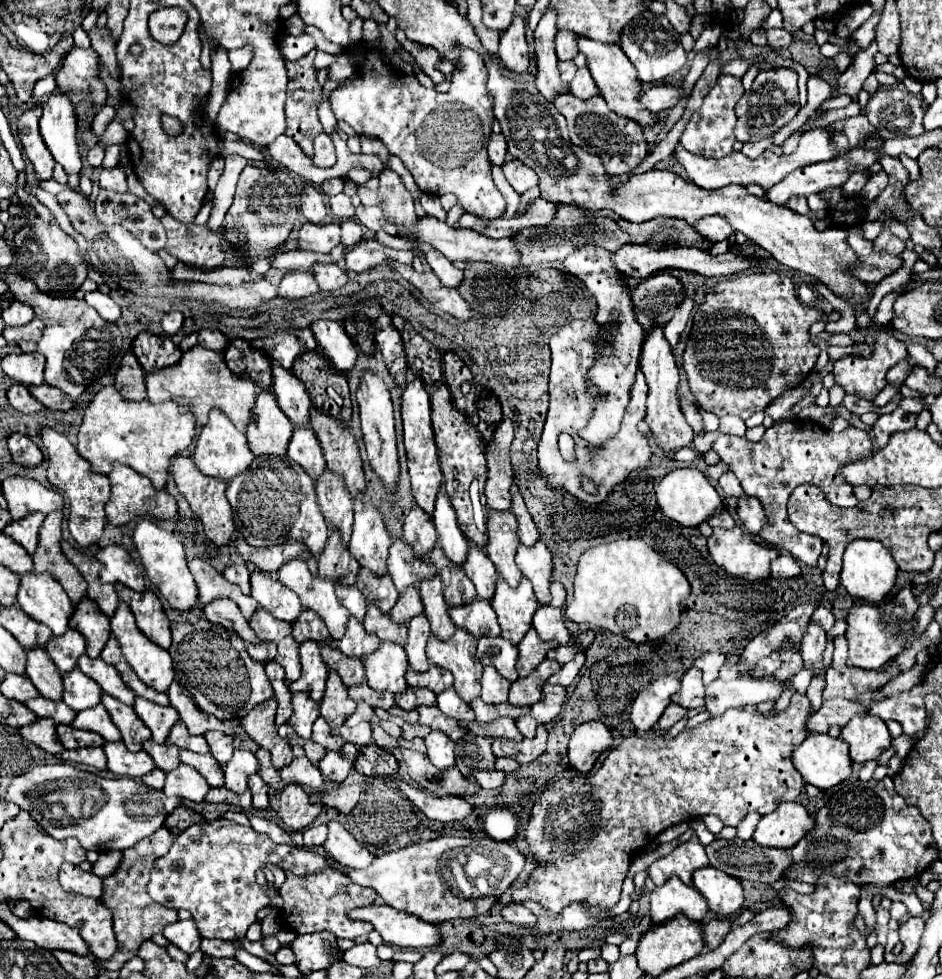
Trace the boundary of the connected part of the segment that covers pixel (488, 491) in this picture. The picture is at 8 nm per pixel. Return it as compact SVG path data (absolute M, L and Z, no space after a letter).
M504 417L492 435L492 441L486 445L488 461L488 479L484 495L490 509L506 511L510 509L510 485L512 485L512 465L510 465L510 443L514 437L512 419Z

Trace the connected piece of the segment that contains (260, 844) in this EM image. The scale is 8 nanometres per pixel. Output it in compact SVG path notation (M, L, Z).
M216 819L210 823L198 823L188 827L184 833L180 833L174 839L174 845L170 851L154 861L154 867L150 871L150 883L148 883L148 895L162 903L164 907L172 909L186 909L192 913L202 937L208 939L244 939L248 927L258 919L256 913L272 903L272 899L278 895L278 889L274 883L266 883L268 891L264 891L256 881L256 871L264 869L266 865L276 865L284 871L290 871L294 875L308 875L324 869L336 869L336 863L324 859L322 855L316 855L314 851L306 847L286 845L286 843L274 843L268 835L256 833L252 827L238 825L228 819Z

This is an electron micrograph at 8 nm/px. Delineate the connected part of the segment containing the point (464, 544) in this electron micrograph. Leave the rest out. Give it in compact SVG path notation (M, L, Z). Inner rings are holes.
M440 487L440 491L438 491L432 517L434 517L436 531L438 531L440 547L444 549L444 553L448 555L450 561L456 561L456 565L462 565L470 543L468 543L468 539L464 537L464 533L458 525L456 511L454 511L444 487Z

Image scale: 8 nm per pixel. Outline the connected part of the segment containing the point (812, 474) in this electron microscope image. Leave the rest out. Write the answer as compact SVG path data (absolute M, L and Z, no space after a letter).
M796 419L796 421L776 421L770 429L766 429L764 437L758 443L752 443L746 437L720 433L712 449L720 455L724 463L730 465L730 471L738 477L744 493L750 497L758 497L760 503L764 505L772 527L766 527L760 533L760 537L766 543L782 547L788 553L792 553L796 561L816 565L822 551L822 539L816 535L802 533L790 523L786 513L788 497L794 491L794 487L808 483L816 485L826 495L830 505L854 507L858 499L852 493L852 485L848 485L844 477L840 477L838 467L842 463L868 457L868 453L872 453L872 443L870 435L864 429L852 425L840 433L832 433L820 423Z

